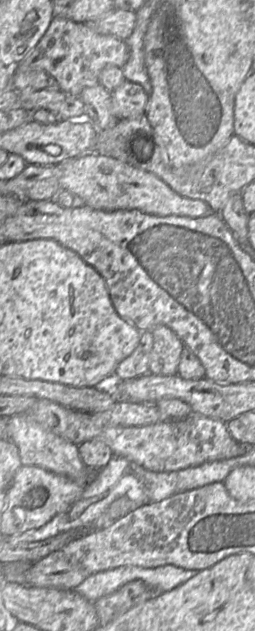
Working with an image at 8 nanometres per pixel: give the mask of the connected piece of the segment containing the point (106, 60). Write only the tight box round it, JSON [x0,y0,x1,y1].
[16,16,129,97]

